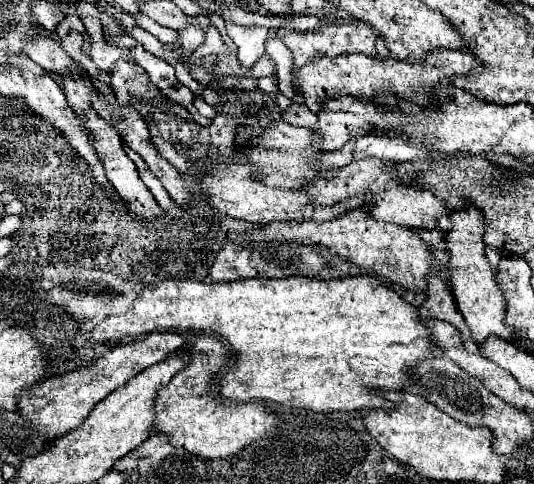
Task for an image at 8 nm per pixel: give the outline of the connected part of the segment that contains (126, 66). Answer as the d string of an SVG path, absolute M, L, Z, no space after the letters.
M119 58L115 66L119 66L119 70L111 70L111 88L115 90L119 104L129 106L133 98L153 100L153 84L149 74L139 64Z

